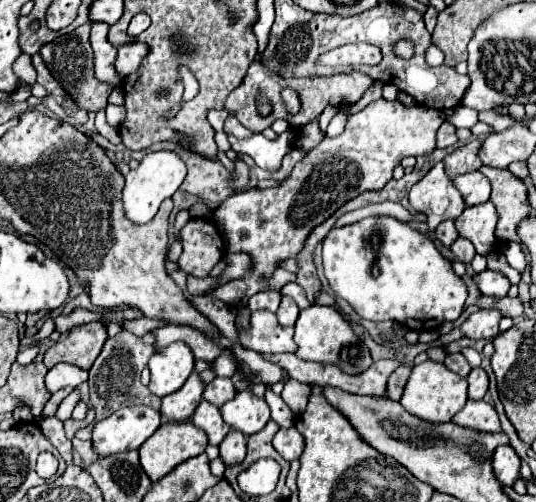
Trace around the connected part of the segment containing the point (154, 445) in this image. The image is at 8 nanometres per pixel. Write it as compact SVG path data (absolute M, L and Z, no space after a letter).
M191 421L163 423L153 437L141 445L141 467L151 481L159 481L179 463L201 455L205 447L207 435Z

